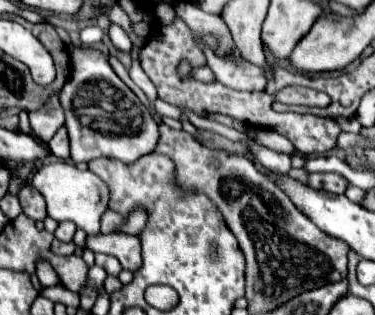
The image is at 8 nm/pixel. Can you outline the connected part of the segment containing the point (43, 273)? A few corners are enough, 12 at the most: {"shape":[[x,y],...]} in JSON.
{"shape":[[44,259],[36,264],[36,276],[44,288],[59,283],[58,275]]}

